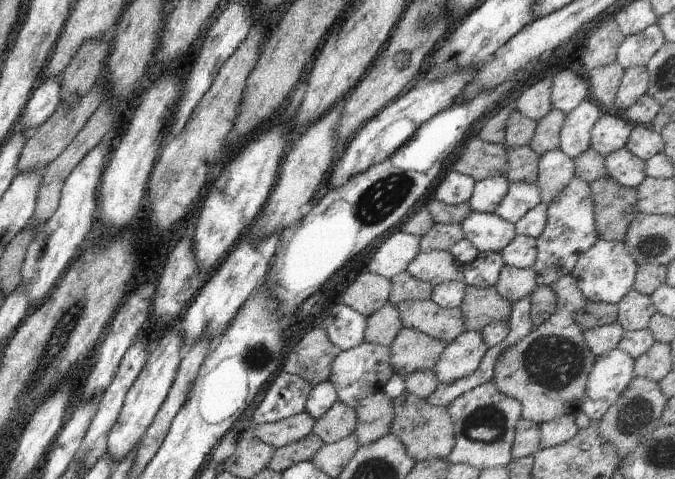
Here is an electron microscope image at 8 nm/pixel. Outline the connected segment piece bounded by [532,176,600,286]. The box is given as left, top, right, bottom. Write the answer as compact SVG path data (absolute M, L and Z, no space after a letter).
M578 176L547 205L547 221L542 234L537 238L537 259L532 266L537 285L554 284L562 276L570 275L578 258L600 239L594 222L593 194L588 182Z

